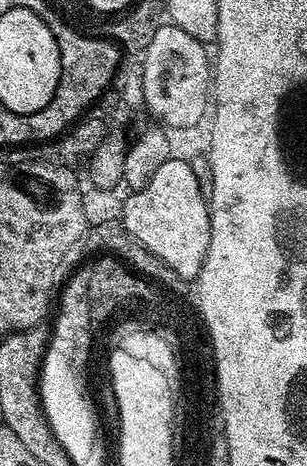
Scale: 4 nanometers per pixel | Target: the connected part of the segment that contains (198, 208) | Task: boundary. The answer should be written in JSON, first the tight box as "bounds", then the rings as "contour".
{"bounds":[126,159,210,276],"contour":[[[170,159],[154,174],[152,183],[142,195],[127,204],[126,218],[131,231],[146,244],[165,256],[183,275],[194,276],[204,267],[210,245],[210,209],[208,200],[201,196],[196,174],[184,160]]]}

